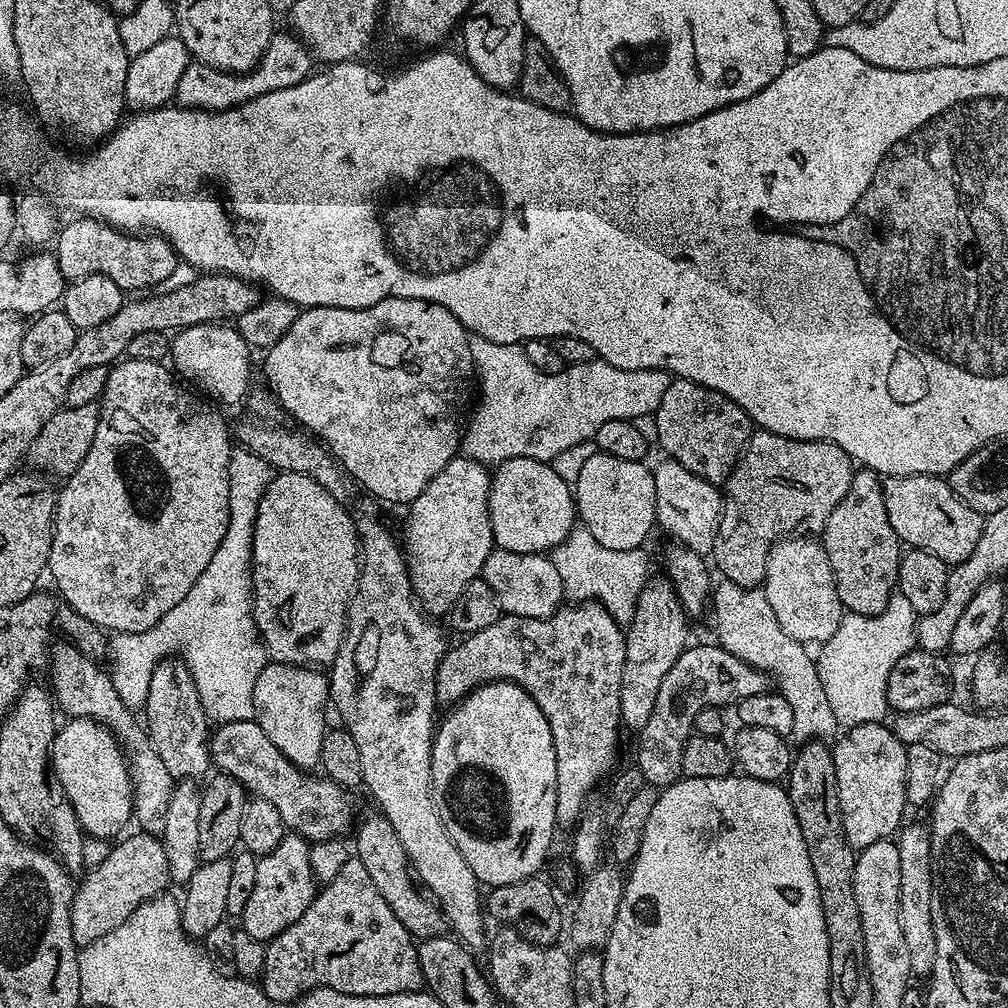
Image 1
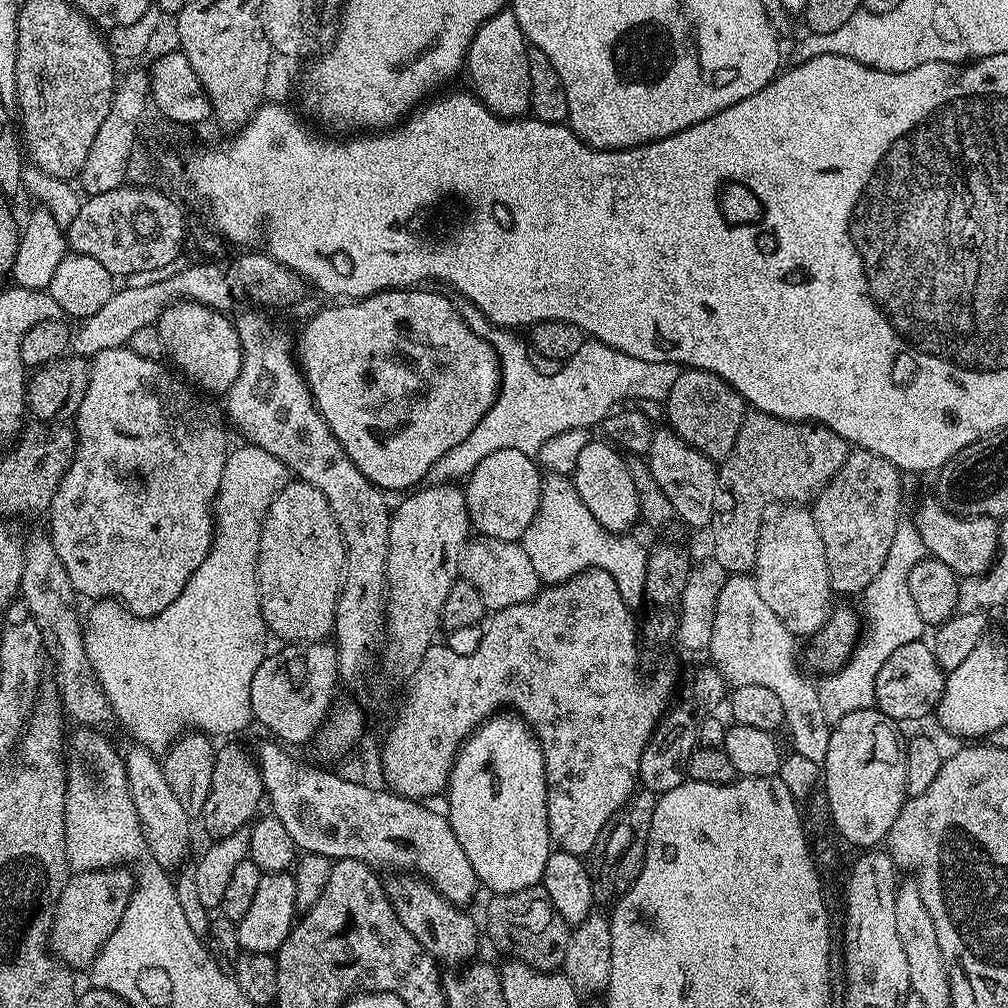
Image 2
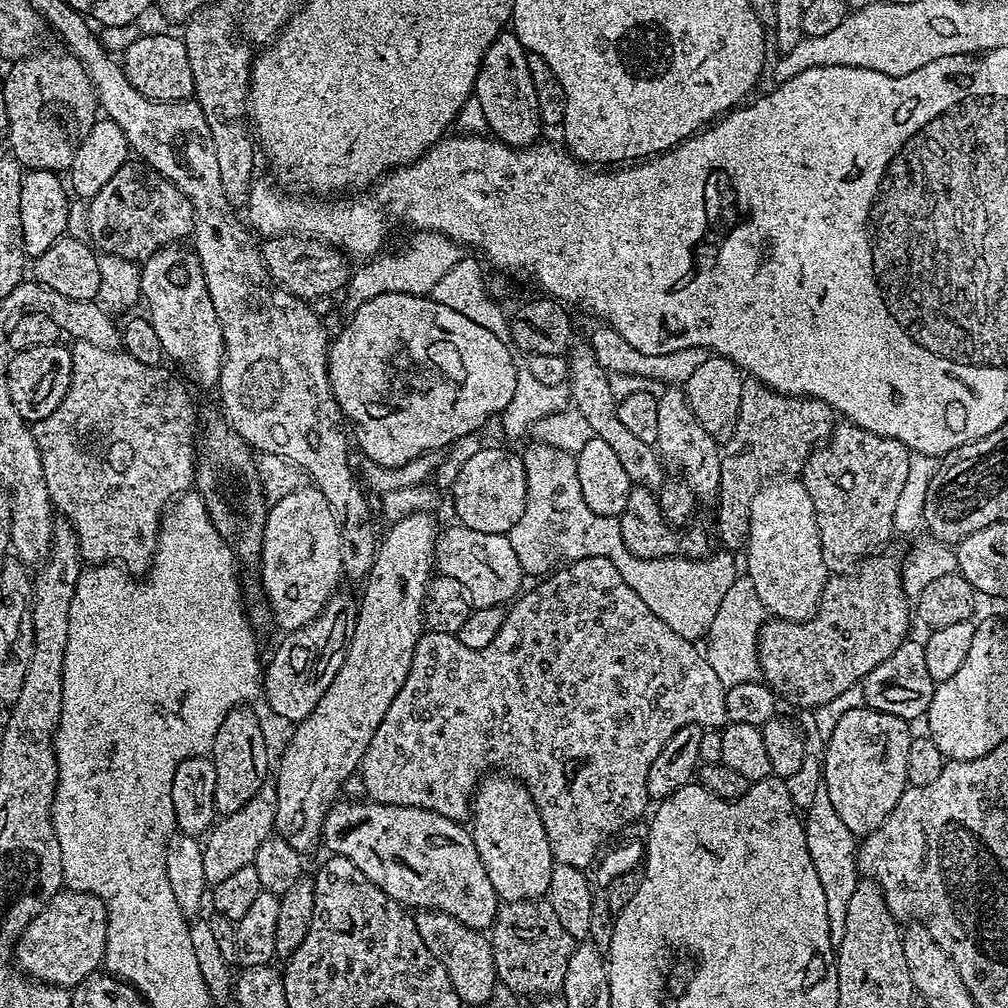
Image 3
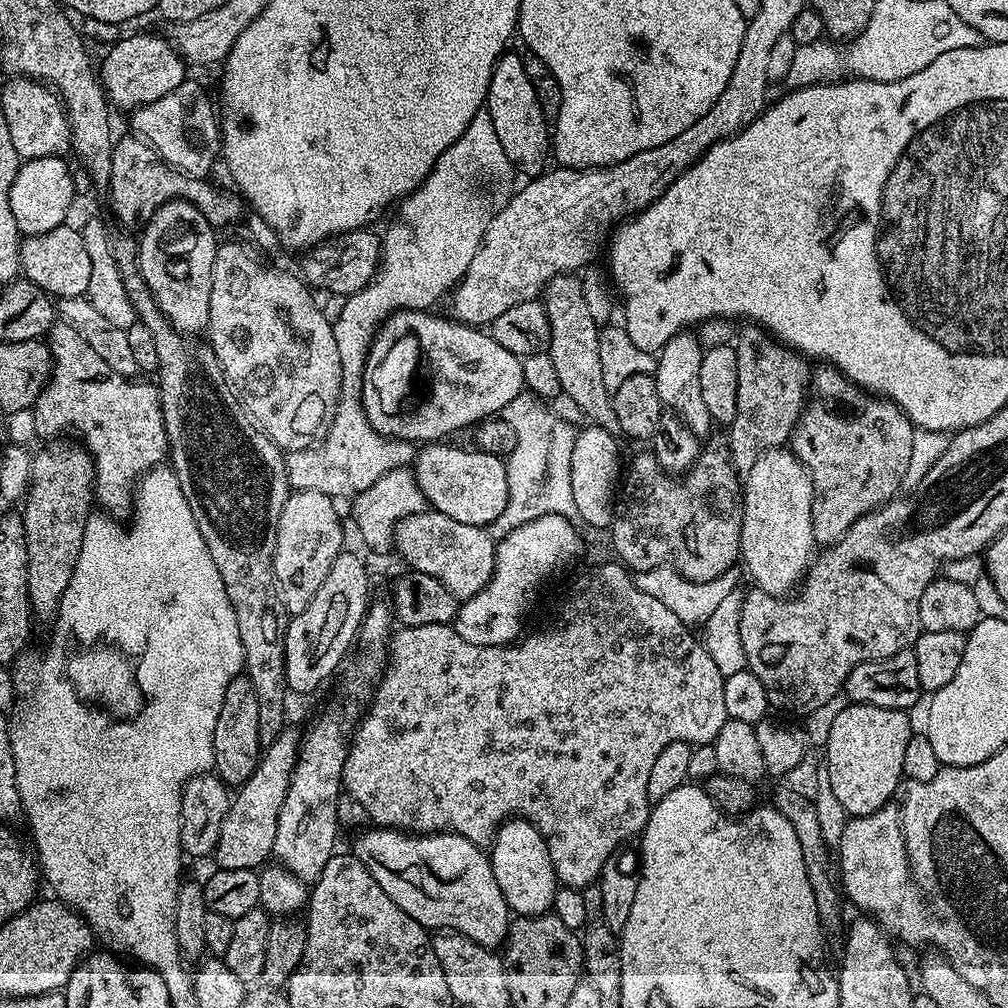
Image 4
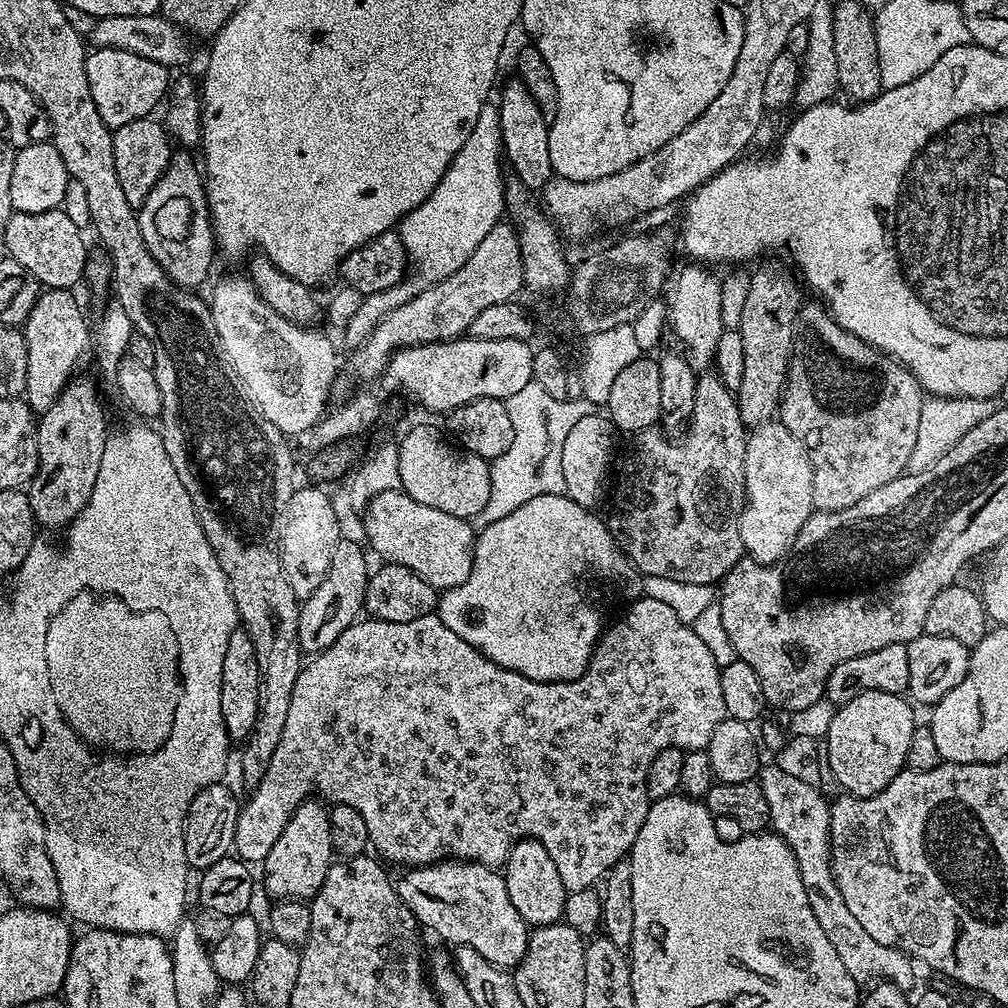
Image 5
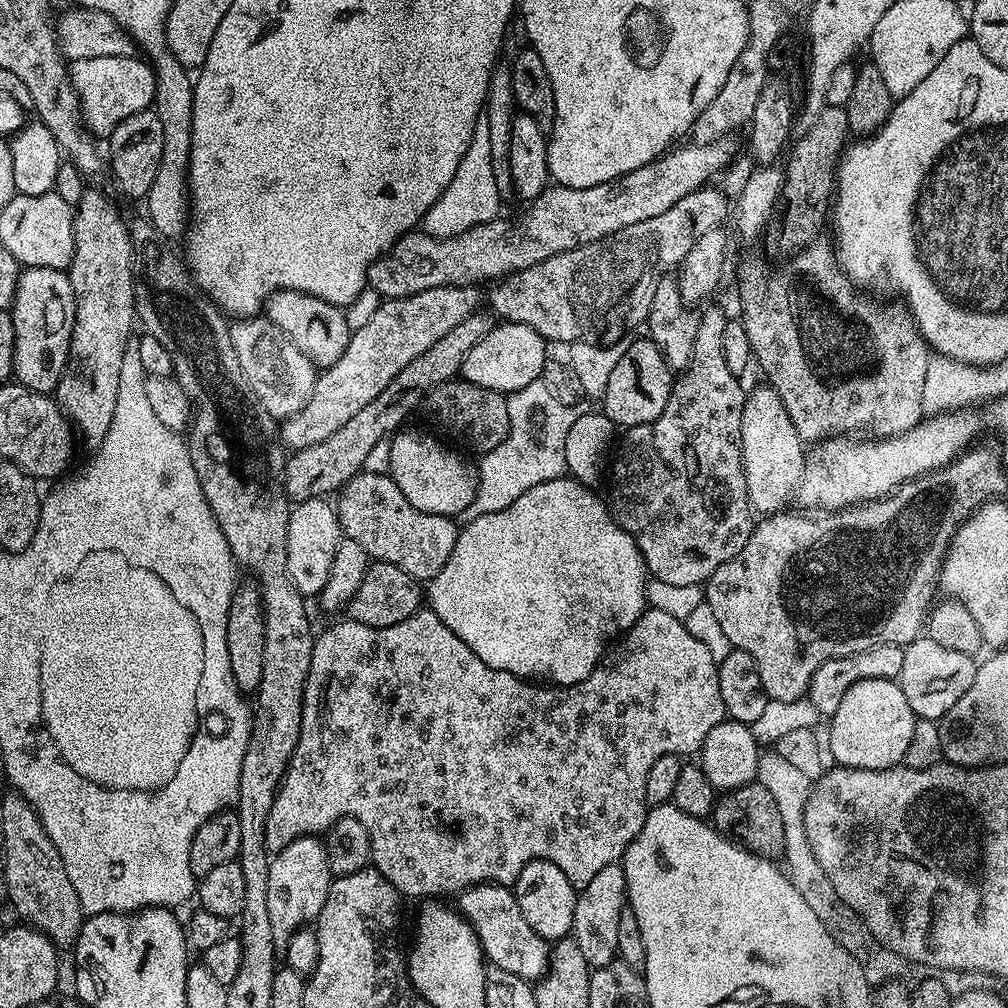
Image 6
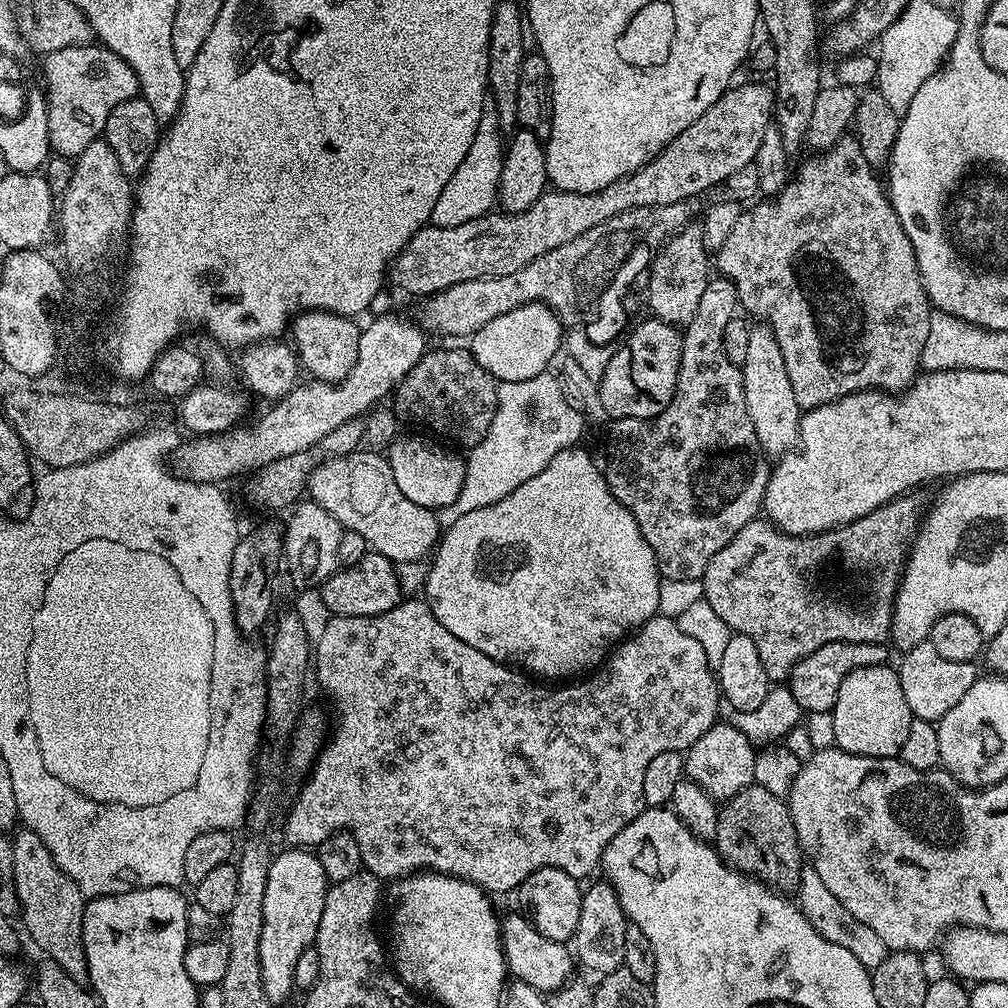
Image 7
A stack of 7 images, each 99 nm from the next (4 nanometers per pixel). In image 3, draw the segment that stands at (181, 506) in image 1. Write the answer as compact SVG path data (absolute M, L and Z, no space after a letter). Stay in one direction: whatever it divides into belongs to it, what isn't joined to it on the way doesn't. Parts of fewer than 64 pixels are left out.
M81 340L75 341L71 345L71 350L72 381L70 390L66 390L66 398L62 398L62 406L58 406L58 410L54 410L50 418L35 421L31 425L32 436L36 439L42 458L42 474L46 482L48 499L52 501L53 509L76 531L80 543L80 555L89 565L115 564L129 574L144 574L151 569L152 557L156 555L156 537L160 535L160 521L166 509L173 501L180 498L175 496L180 496L187 488L193 487L196 478L198 420L196 424L196 408L192 405L191 394L188 393L189 385L175 371L167 372L167 367L164 366L158 368L146 366L138 362L138 358L130 358L130 354L123 350L94 346L90 342Z

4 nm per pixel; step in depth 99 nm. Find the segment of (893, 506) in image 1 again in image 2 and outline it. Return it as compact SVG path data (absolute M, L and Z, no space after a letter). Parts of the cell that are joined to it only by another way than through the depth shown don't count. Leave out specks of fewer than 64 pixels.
M939 499L924 500L916 508L914 523L924 543L924 551L933 560L946 562L957 576L981 577L991 568L1000 547L1000 525L995 516L961 516L953 514Z

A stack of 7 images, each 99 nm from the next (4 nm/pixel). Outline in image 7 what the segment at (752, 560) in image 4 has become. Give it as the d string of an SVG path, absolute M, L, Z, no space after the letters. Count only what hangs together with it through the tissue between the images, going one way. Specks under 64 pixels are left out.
M752 326L748 329L749 345L742 365L746 408L750 414L750 422L754 422L754 430L761 448L764 449L769 457L779 458L797 443L800 435L802 409L800 409L798 402L794 398L794 389L790 387L790 378L786 378L786 361L782 358L782 350L778 350L778 342L774 338L772 329L767 326L759 327Z

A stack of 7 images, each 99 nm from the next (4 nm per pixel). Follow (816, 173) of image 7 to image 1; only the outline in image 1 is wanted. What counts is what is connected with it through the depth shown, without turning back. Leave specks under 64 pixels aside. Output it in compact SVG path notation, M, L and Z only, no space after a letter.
M871 470L853 471L850 488L846 496L826 518L822 533L822 543L826 550L826 558L830 558L830 570L834 574L834 582L838 590L838 598L848 612L857 612L863 616L876 616L888 604L897 587L896 575L902 555L902 541L894 534L894 526L890 526L890 518L886 518L886 502L881 477Z

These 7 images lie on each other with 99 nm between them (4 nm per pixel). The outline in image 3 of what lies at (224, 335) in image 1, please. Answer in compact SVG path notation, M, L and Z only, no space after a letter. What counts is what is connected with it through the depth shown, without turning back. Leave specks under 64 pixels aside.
M169 246L143 261L140 274L140 295L143 303L148 303L146 315L162 342L165 357L173 360L177 364L175 367L193 385L215 389L224 365L224 339L218 314L214 314L214 302L210 302L210 290L202 274L200 259L195 254L187 256L180 246Z

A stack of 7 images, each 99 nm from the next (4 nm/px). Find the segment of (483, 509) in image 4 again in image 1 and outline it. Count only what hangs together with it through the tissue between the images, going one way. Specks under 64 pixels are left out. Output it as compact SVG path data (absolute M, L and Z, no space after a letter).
M510 458L495 465L491 473L492 488L488 495L488 513L492 543L502 550L514 550L514 554L548 554L577 527L576 497L570 484L555 472L551 463L534 458Z

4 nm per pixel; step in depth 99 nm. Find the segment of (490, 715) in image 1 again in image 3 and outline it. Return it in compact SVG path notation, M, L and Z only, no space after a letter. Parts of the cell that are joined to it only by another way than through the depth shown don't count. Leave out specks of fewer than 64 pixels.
M488 774L476 786L470 813L472 841L486 866L486 878L504 902L522 902L547 897L554 865L550 842L530 798L528 787L511 774Z

